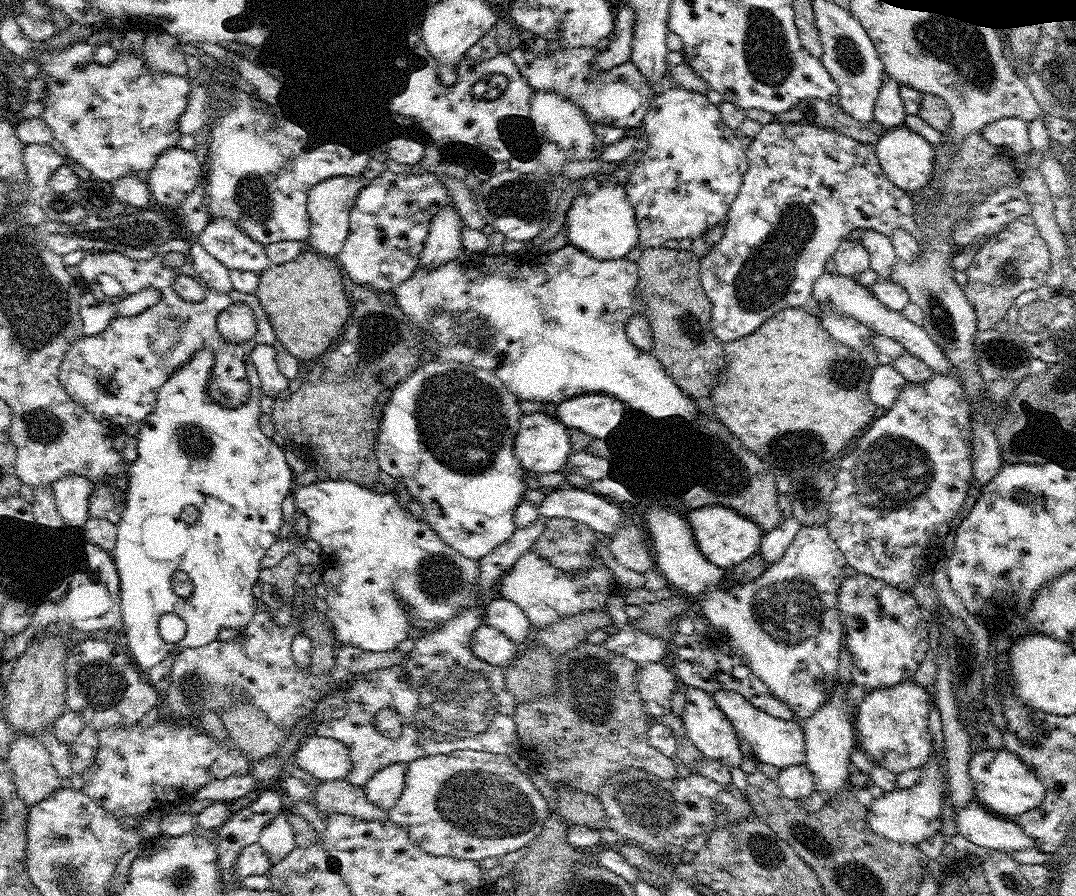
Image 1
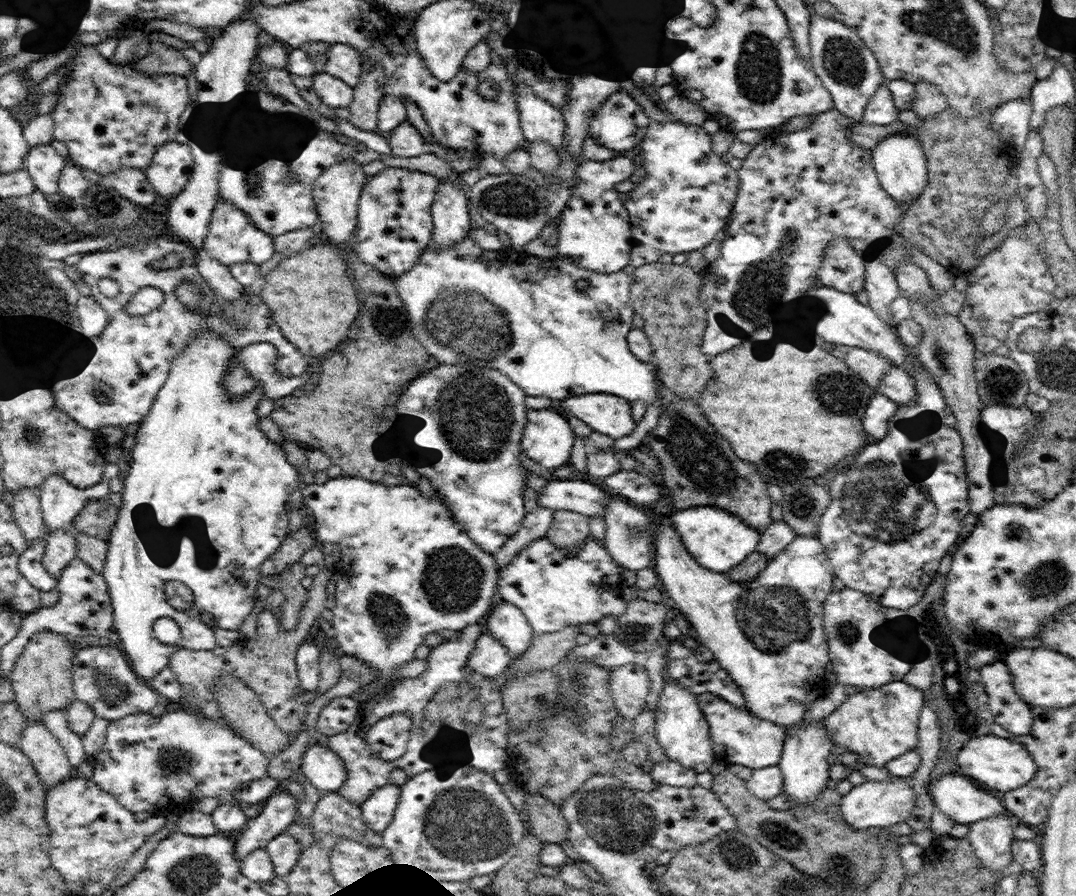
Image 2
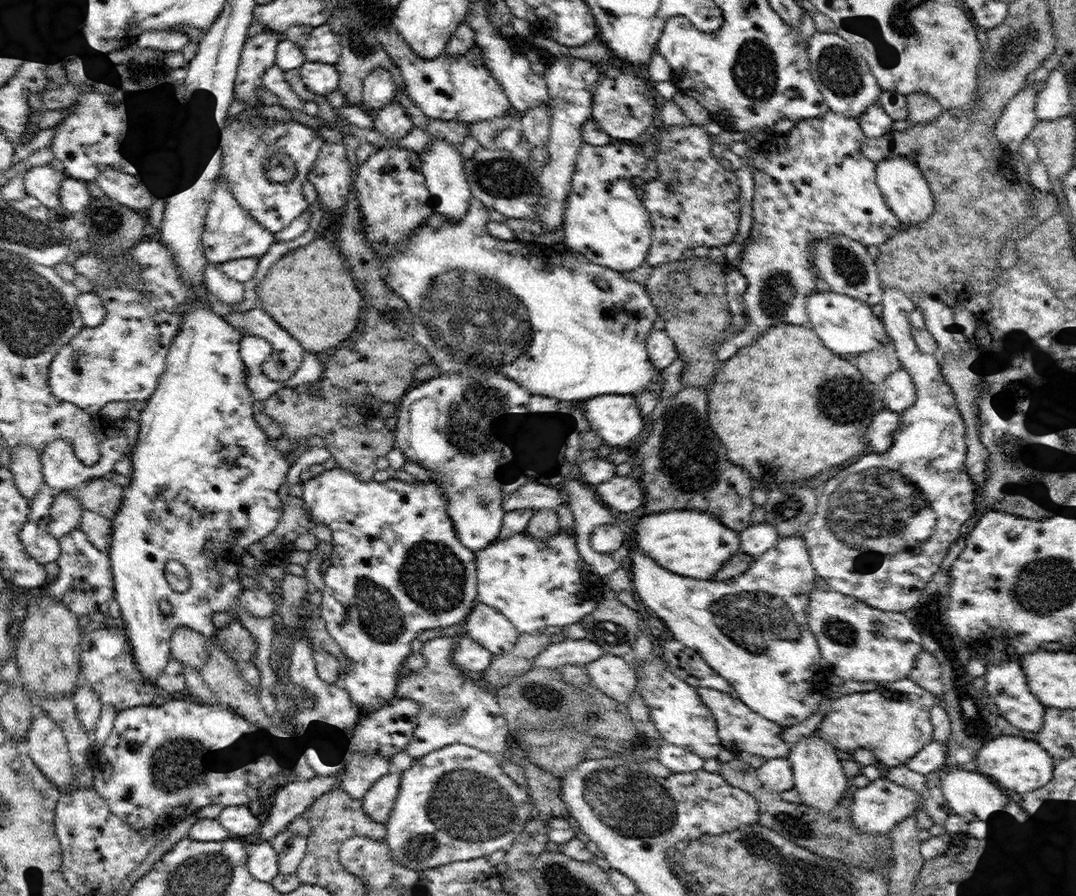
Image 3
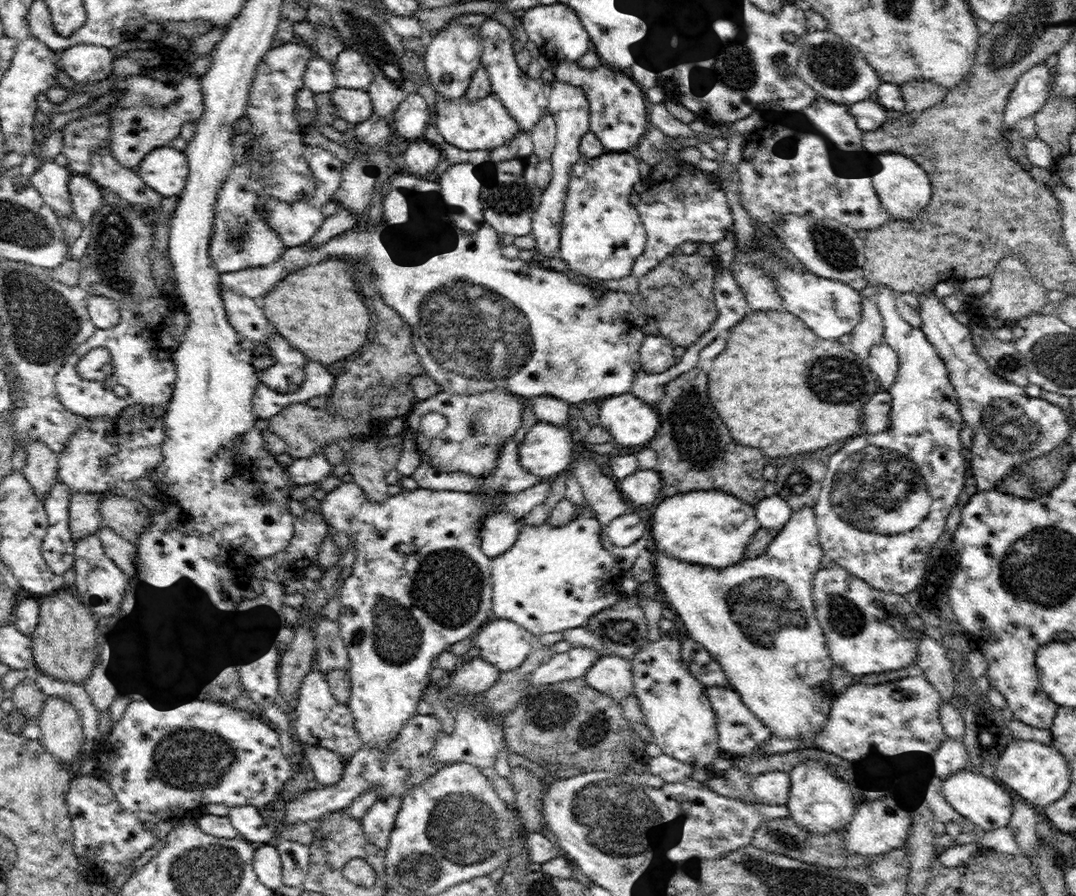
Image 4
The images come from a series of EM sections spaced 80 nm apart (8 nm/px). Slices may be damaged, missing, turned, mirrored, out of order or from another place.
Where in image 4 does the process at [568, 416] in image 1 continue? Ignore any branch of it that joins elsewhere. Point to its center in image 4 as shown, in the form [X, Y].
[633, 424]

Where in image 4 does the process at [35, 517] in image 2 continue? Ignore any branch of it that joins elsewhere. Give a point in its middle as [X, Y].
[40, 472]

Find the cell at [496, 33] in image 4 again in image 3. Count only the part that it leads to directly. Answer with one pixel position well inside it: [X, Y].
[525, 88]

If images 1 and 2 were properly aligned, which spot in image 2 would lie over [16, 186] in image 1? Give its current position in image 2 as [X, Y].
[15, 185]

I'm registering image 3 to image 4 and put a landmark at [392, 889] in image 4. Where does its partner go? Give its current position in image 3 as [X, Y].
[393, 869]

